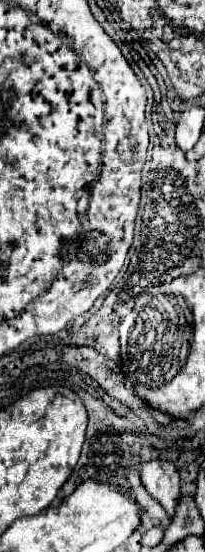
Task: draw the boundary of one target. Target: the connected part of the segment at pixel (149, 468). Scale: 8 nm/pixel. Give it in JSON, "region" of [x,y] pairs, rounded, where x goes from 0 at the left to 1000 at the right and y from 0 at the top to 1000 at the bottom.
{"region":[[[746,832],[688,839],[688,875],[824,933],[854,929],[883,897],[883,868],[844,835]]]}

